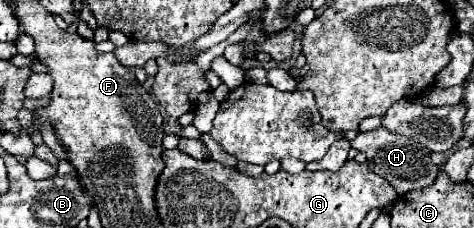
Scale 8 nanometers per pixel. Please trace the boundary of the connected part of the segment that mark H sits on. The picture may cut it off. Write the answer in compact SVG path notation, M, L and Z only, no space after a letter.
M383 127L375 129L375 131L359 133L351 141L351 147L367 153L367 163L371 165L371 171L375 171L383 179L391 181L391 185L395 187L395 191L399 195L431 185L435 181L437 173L439 173L437 165L431 161L431 151L427 147L421 147L417 141L411 141L409 137L403 137L403 135L397 135L397 133L391 133Z

